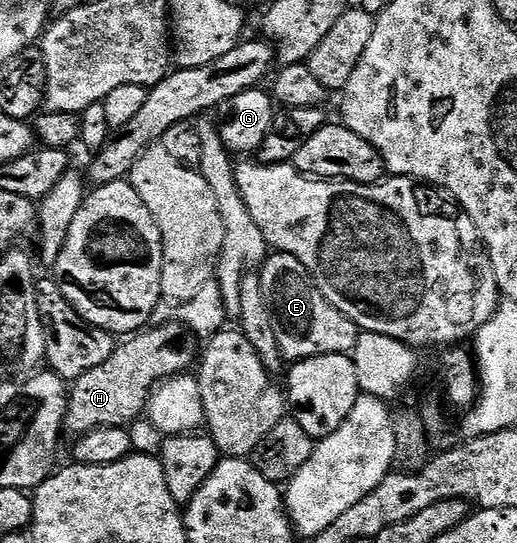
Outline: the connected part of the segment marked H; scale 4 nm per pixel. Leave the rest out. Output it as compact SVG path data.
M159 323L131 334L125 341L115 346L104 365L96 365L84 377L73 380L66 405L67 436L87 435L97 427L126 427L133 423L147 410L154 388L175 375L189 372L200 355L195 336L181 323Z

